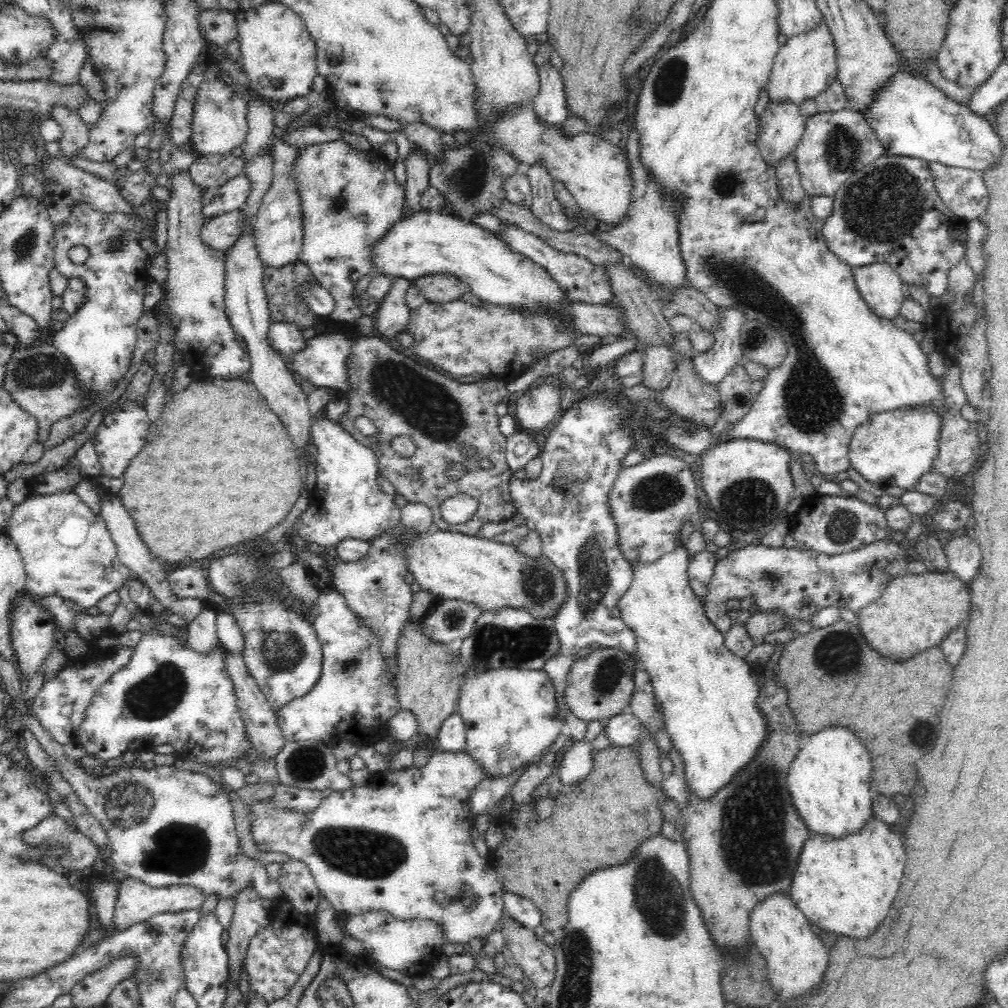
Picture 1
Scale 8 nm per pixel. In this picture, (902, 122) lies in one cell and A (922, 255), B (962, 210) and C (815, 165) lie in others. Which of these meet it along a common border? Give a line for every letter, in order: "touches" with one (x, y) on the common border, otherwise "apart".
A: touches (908, 156)
B: touches (956, 167)
C: touches (874, 133)

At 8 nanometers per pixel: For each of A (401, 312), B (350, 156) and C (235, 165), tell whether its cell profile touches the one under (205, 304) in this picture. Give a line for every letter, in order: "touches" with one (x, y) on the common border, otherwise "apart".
A: apart
B: apart
C: touches (192, 180)

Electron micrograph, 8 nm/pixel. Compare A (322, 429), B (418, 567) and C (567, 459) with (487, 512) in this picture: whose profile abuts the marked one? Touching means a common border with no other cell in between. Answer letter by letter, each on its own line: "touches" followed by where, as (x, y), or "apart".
A: touches (360, 443)
B: touches (454, 531)
C: touches (509, 494)

